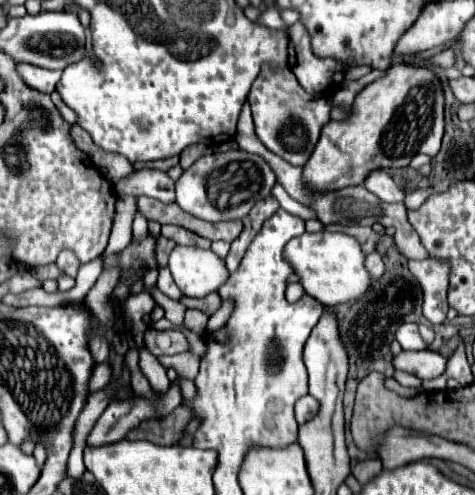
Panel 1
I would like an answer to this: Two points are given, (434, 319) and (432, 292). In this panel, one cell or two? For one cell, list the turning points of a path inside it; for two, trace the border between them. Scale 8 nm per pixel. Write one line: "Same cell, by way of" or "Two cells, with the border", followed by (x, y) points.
Same cell, by way of (431, 316)

